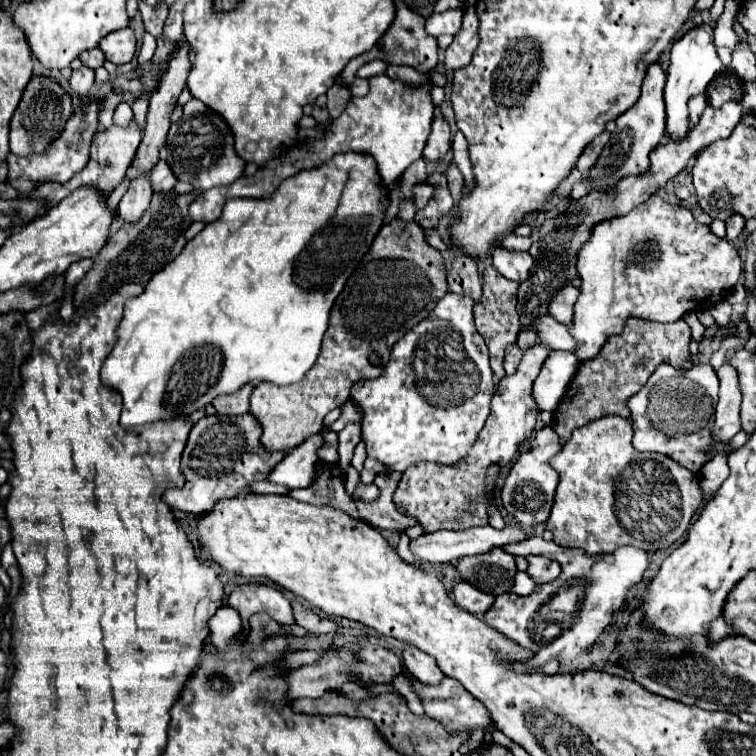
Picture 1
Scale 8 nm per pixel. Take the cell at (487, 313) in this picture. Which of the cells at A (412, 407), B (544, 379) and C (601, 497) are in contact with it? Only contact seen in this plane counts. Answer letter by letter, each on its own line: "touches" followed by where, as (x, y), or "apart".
A: touches (485, 343)
B: apart
C: apart

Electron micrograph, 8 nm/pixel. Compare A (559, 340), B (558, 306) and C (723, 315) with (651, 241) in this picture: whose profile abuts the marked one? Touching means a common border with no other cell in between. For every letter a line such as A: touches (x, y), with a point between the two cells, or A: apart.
A: touches (574, 338)
B: touches (574, 307)
C: touches (716, 303)

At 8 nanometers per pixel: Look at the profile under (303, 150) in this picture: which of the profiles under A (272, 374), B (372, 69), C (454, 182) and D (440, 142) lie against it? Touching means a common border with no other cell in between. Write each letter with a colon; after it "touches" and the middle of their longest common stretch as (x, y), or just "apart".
A: touches (298, 173)
B: touches (377, 74)
C: apart
D: touches (427, 138)

